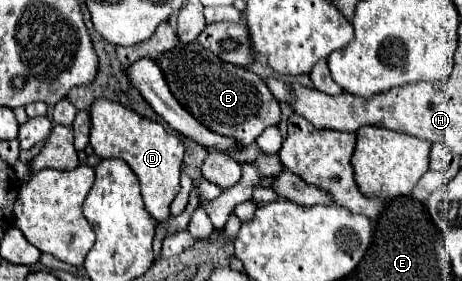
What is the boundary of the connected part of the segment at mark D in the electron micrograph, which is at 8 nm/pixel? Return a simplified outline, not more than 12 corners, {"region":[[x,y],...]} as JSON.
{"region":[[97,98],[91,146],[137,174],[163,222],[179,192],[183,142],[159,122]]}

